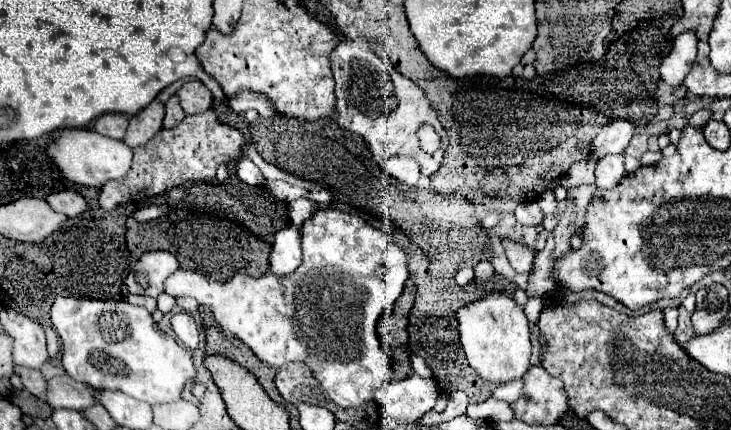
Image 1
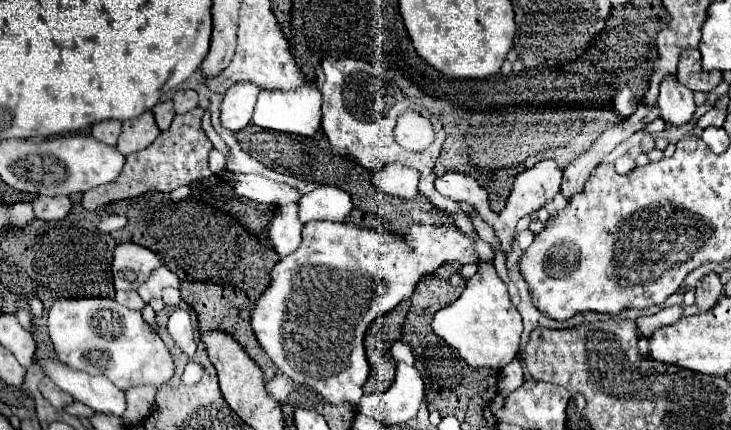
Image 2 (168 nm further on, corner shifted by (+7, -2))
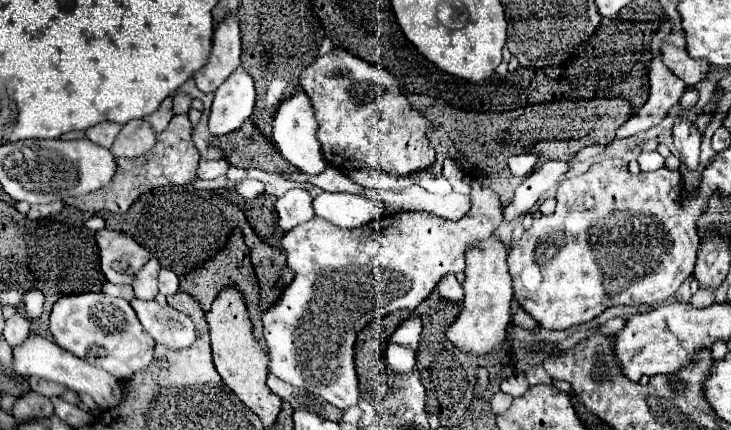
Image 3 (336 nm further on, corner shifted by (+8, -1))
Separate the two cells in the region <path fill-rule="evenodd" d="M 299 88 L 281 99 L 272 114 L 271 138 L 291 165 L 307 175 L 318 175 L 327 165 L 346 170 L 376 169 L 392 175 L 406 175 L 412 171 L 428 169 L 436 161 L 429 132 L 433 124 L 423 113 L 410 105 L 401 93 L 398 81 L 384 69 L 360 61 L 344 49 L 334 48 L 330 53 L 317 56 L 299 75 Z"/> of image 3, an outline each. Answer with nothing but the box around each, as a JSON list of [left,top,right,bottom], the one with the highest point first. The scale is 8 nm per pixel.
[[299,48,436,176],[271,87,327,175]]

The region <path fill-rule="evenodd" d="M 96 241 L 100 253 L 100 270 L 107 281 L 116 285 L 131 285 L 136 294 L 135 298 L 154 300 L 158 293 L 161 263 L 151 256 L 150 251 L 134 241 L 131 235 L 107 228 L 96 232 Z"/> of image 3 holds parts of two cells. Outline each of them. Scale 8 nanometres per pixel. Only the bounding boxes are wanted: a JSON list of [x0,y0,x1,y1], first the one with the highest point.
[[96,228,152,285],[132,258,161,300]]

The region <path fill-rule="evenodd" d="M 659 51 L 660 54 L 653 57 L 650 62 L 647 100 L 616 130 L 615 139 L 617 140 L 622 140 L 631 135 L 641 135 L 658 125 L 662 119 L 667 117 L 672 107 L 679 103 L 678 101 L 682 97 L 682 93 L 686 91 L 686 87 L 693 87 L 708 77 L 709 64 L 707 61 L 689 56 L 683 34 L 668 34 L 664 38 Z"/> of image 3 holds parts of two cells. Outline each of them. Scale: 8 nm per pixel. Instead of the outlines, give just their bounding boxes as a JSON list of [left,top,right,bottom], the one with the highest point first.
[[659,34,709,87],[615,54,686,139]]

